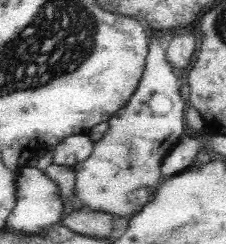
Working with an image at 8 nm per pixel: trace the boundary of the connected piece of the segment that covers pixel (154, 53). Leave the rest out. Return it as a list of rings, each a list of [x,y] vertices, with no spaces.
[[[156,39],[149,40],[147,57],[145,59],[143,75],[126,107],[119,109],[107,121],[107,131],[99,141],[93,143],[92,153],[84,160],[75,163],[71,168],[75,173],[75,196],[81,201],[84,209],[116,215],[134,215],[139,213],[140,207],[148,203],[155,193],[155,189],[163,180],[161,165],[167,153],[178,144],[183,136],[185,121],[182,121],[184,101],[178,93],[178,83],[172,73],[172,67],[164,59],[164,49],[160,49]]]

